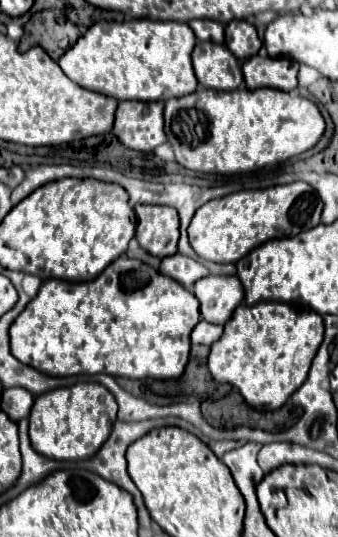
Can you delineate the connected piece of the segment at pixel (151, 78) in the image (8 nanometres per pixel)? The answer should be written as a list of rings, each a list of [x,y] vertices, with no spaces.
[[[149,18],[97,22],[69,48],[69,52],[59,60],[59,66],[75,84],[105,96],[117,100],[165,102],[195,92],[197,78],[191,68],[193,46],[193,30],[185,22],[161,22]]]

